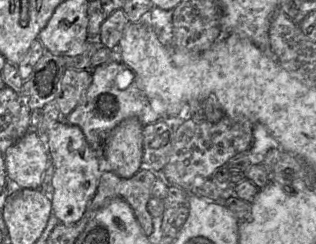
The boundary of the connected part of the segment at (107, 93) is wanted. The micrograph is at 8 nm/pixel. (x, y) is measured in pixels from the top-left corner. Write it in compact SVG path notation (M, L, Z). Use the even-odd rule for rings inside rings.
M105 62L100 66L90 69L92 81L85 95L75 109L64 120L71 125L78 126L89 146L99 159L103 161L103 149L110 132L123 120L135 117L143 126L158 120L170 120L178 126L182 121L186 104L167 104L160 98L148 98L142 90L142 82L134 73L134 80L125 89L120 89L116 84L116 77L125 69L130 69L122 62Z

